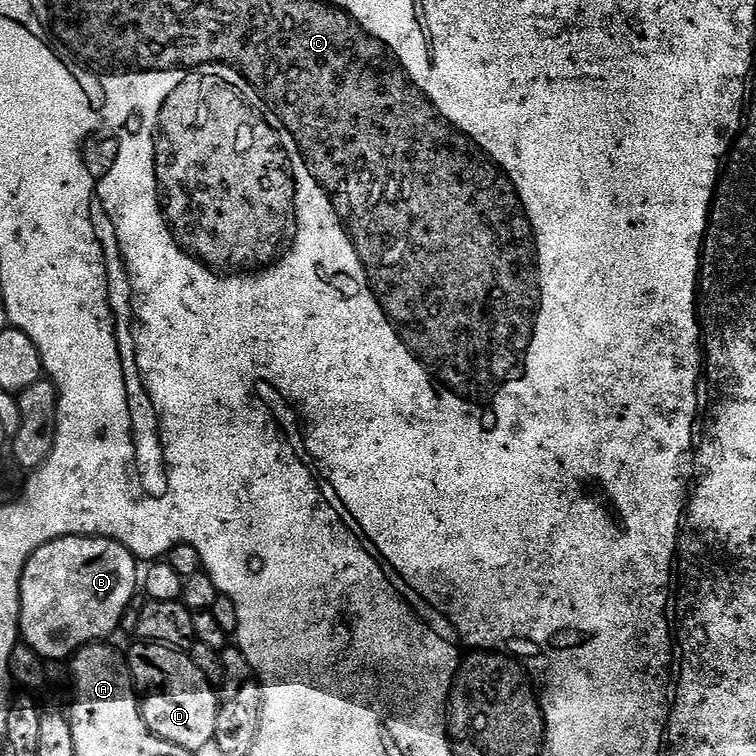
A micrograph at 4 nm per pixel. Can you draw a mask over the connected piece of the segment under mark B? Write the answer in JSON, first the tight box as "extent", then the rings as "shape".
{"extent":[19,534,138,662],"shape":[[[102,534],[63,536],[46,542],[26,562],[20,579],[19,639],[30,646],[46,662],[64,660],[76,655],[87,644],[104,642],[112,631],[120,627],[125,608],[138,592],[137,557],[116,540],[107,540]]]}

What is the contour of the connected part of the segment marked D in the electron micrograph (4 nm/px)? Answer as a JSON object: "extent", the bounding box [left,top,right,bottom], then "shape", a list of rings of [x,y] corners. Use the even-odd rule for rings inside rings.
{"extent":[126,642,220,754],"shape":[[[136,642],[129,652],[126,652],[128,675],[132,677],[133,685],[139,693],[140,713],[148,729],[166,742],[182,746],[189,754],[216,738],[216,719],[220,704],[216,700],[213,681],[208,680],[198,666],[194,666],[191,655],[175,648],[168,648],[165,644],[150,644]]]}

